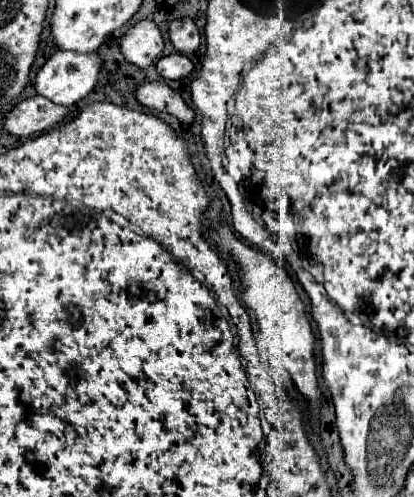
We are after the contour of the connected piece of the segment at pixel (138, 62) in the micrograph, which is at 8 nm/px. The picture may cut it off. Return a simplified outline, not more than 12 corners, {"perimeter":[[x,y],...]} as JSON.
{"perimeter":[[142,19],[120,39],[128,63],[146,69],[164,49],[154,21]]}

